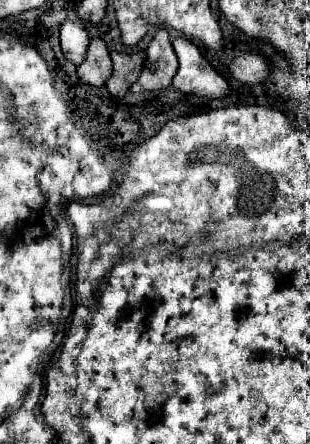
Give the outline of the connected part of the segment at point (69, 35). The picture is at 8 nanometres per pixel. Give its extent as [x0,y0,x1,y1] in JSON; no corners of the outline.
[61,22,89,66]

